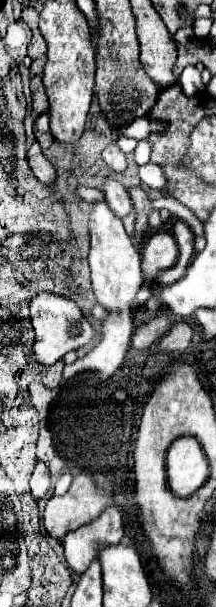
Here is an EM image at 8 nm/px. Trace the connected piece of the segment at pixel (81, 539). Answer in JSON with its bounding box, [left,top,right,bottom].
[62,505,122,575]

